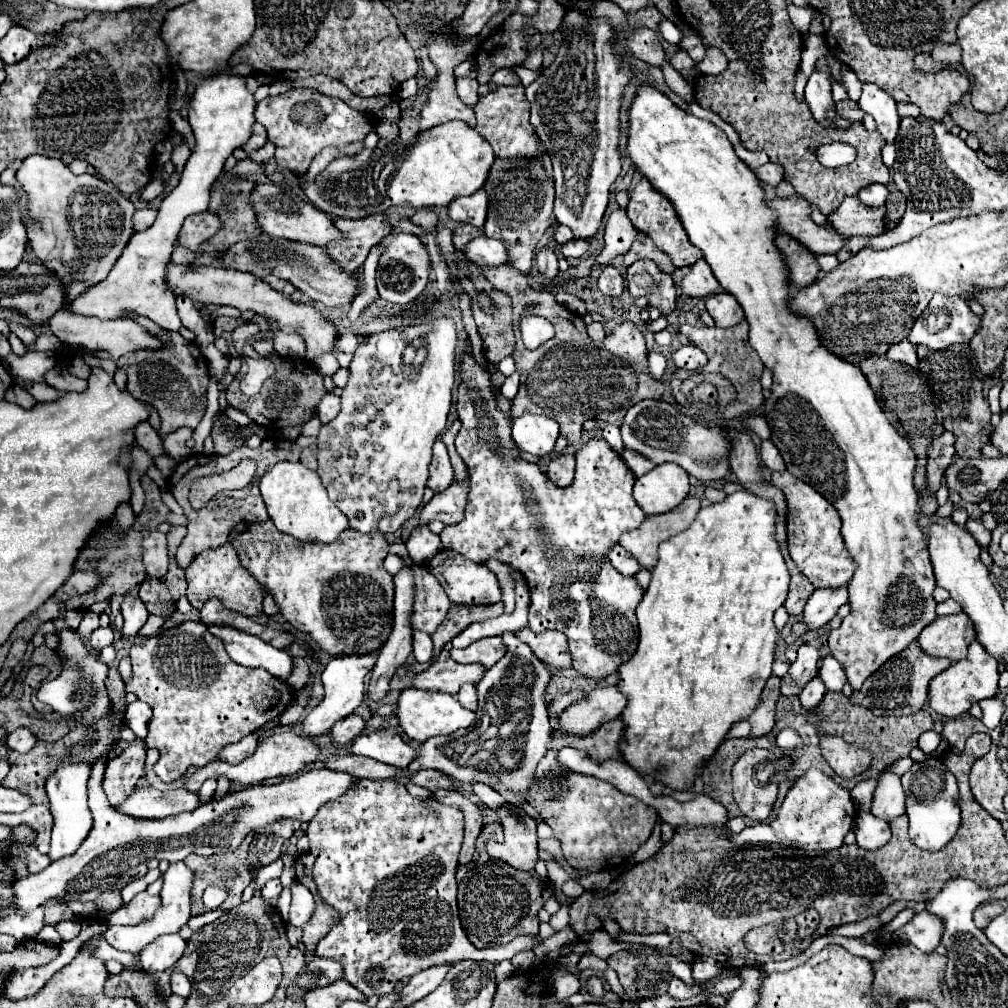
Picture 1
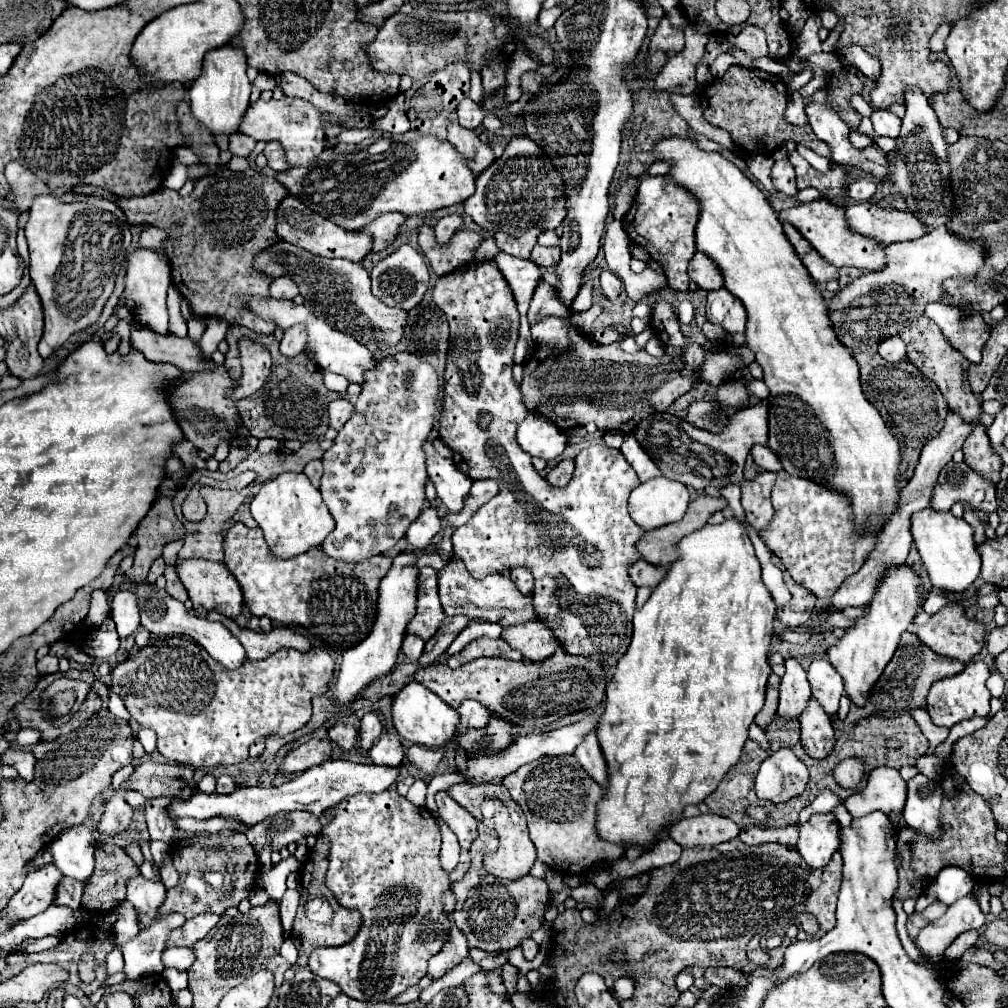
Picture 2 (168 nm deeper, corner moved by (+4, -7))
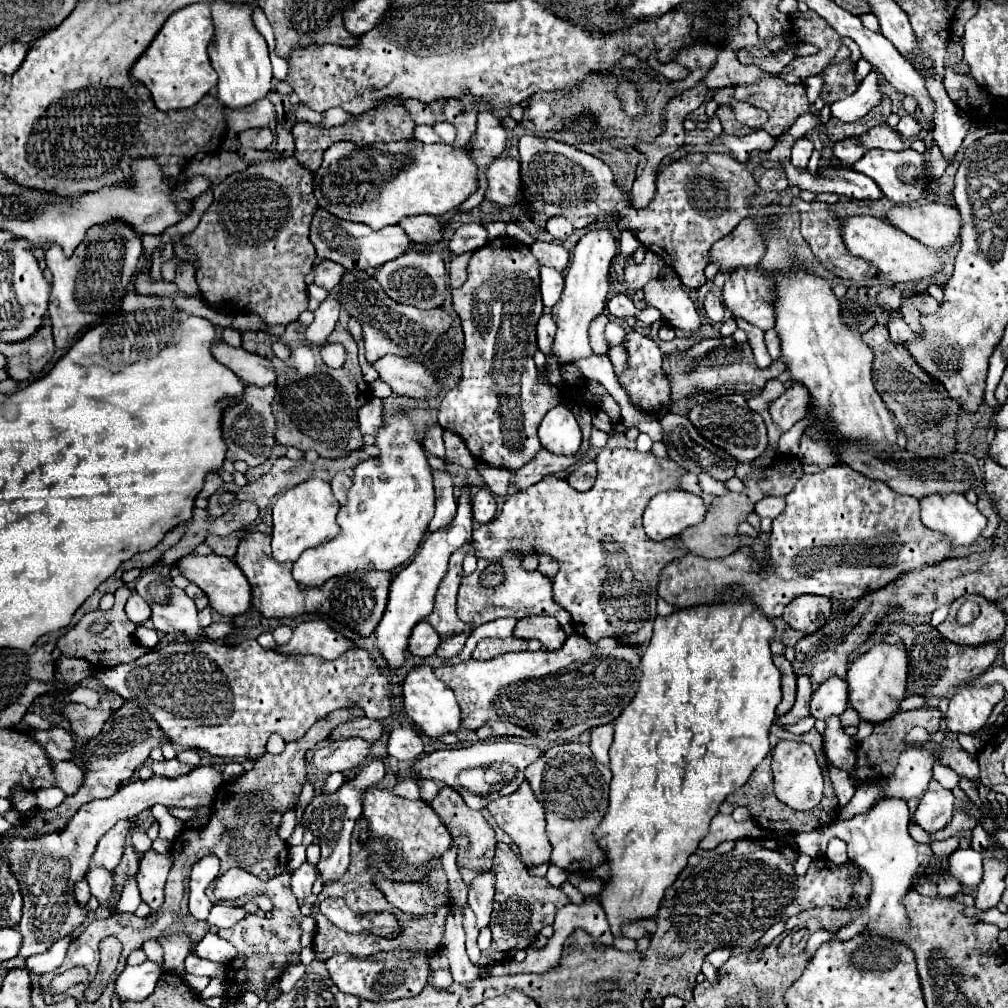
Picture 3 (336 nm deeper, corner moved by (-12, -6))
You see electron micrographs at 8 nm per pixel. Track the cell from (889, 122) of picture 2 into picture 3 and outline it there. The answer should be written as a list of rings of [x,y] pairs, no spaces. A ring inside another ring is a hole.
[[[904,114],[898,122],[898,134],[904,136],[904,138],[914,138],[918,132],[920,132],[920,124],[910,116],[910,114]]]

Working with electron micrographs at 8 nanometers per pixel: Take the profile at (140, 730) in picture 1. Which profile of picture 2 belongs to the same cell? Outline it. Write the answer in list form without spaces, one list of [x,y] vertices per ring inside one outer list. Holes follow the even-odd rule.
[[[140,727],[140,733],[138,733],[138,739],[146,751],[146,755],[150,755],[154,749],[156,749],[156,735],[150,731],[150,729],[144,729]]]

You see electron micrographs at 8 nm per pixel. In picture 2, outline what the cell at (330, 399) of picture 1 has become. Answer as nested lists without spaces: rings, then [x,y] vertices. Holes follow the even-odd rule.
[[[338,399],[338,401],[332,401],[328,405],[328,413],[330,413],[330,427],[340,431],[344,427],[344,423],[352,417],[352,409],[354,405],[346,399]]]

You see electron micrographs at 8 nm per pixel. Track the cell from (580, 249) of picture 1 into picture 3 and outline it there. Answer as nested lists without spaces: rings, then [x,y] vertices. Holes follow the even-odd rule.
[[[534,242],[530,246],[532,254],[542,266],[550,266],[556,270],[564,270],[568,266],[568,250],[562,244],[552,244],[552,242]]]

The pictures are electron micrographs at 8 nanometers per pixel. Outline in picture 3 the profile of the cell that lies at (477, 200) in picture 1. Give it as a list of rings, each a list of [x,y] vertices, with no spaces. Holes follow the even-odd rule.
[[[470,222],[470,224],[462,224],[454,236],[450,238],[450,250],[454,254],[464,254],[464,252],[472,252],[480,246],[486,244],[486,230],[482,224]]]

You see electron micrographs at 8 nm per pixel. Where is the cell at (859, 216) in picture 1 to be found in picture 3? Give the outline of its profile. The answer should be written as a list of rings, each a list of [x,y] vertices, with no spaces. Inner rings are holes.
[[[932,202],[914,206],[892,206],[884,216],[894,228],[916,238],[928,248],[946,250],[960,234],[960,212],[954,206]]]

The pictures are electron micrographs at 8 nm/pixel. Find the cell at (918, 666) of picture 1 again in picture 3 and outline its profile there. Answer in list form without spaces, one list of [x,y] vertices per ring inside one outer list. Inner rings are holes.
[[[920,624],[920,626],[898,626],[898,634],[904,640],[908,648],[908,658],[910,658],[910,672],[908,672],[908,694],[918,694],[918,696],[936,696],[944,698],[950,690],[958,688],[964,682],[974,680],[982,672],[992,666],[998,646],[996,644],[986,644],[986,646],[958,646],[950,640],[944,640],[936,628],[930,624]]]

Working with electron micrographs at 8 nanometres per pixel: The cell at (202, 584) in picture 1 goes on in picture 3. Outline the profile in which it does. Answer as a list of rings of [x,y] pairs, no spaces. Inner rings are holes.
[[[188,554],[188,556],[180,558],[176,566],[180,568],[182,576],[186,576],[190,582],[194,582],[196,586],[200,586],[206,592],[206,596],[210,600],[210,606],[218,614],[238,616],[238,614],[244,614],[250,608],[250,602],[252,602],[252,592],[250,590],[252,588],[250,588],[248,578],[242,574],[242,570],[236,566],[234,560],[218,556],[218,554],[206,554],[206,556]]]

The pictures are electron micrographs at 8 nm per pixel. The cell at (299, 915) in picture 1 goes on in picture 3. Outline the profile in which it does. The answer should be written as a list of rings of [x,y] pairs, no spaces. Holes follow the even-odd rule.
[[[304,862],[294,874],[292,874],[292,892],[300,902],[304,902],[312,894],[312,884],[316,880],[316,866]]]

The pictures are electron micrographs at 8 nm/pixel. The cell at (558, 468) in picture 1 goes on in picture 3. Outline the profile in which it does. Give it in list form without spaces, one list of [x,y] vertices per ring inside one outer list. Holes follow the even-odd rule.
[[[586,462],[580,468],[576,468],[568,478],[568,484],[576,490],[590,490],[594,480],[596,480],[596,464],[594,462]]]

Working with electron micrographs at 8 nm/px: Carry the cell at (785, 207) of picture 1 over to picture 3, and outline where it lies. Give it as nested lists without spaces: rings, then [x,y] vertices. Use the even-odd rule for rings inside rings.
[[[846,216],[840,218],[840,230],[842,240],[848,248],[848,252],[856,258],[862,258],[878,268],[878,272],[890,280],[892,284],[906,284],[906,282],[920,282],[930,280],[940,268],[942,258],[934,250],[926,248],[918,240],[910,238],[908,234],[900,232],[898,228],[890,226],[888,222],[874,218],[874,216]]]

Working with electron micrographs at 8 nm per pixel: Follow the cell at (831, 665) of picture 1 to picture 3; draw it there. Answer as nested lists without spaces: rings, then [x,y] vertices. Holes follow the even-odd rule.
[[[830,676],[812,694],[810,712],[814,718],[826,720],[828,716],[840,716],[848,708],[848,682],[840,676]]]

